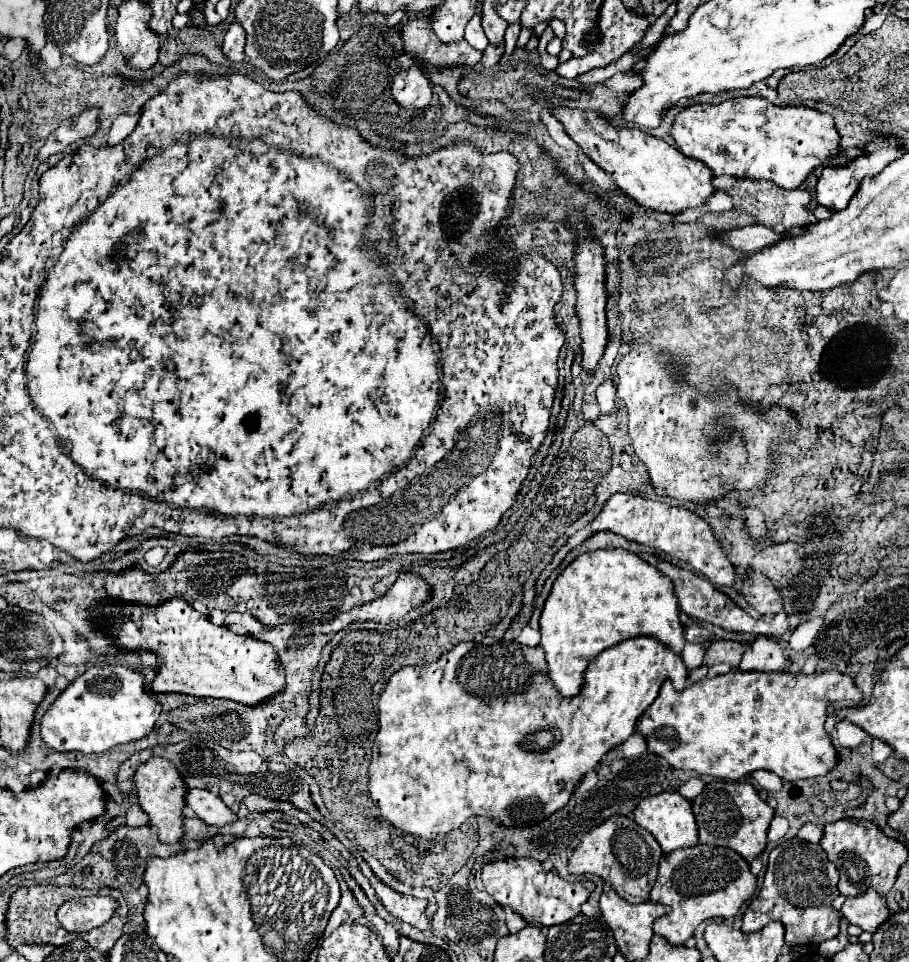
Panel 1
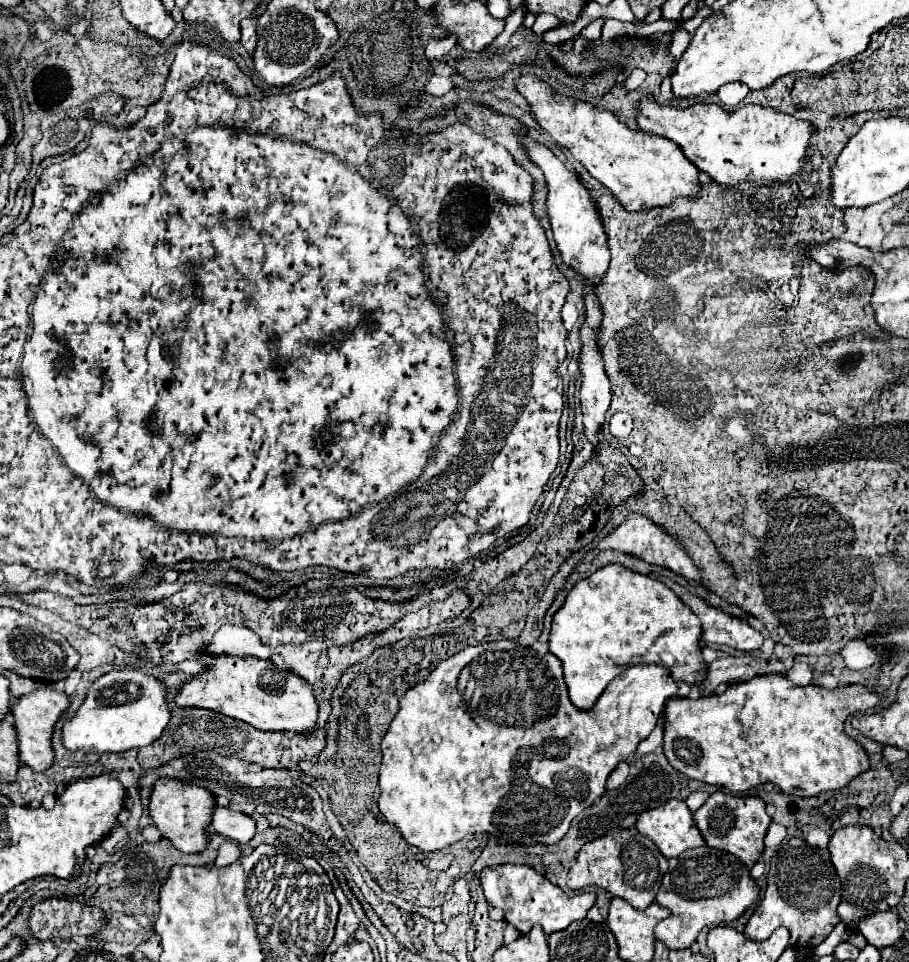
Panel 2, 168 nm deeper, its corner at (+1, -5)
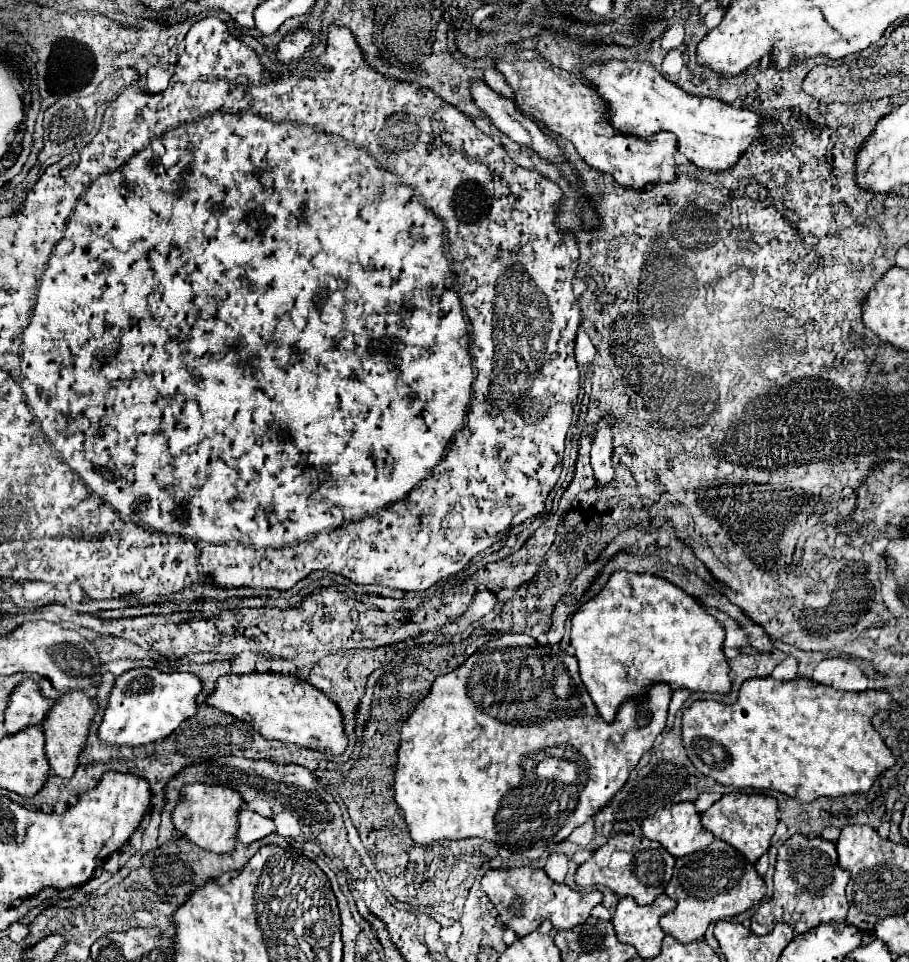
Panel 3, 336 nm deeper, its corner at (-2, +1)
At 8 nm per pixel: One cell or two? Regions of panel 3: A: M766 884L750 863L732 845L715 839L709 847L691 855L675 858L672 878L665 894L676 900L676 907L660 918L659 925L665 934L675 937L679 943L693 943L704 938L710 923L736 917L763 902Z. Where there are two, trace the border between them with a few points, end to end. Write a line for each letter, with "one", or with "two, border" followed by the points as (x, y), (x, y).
A: one

